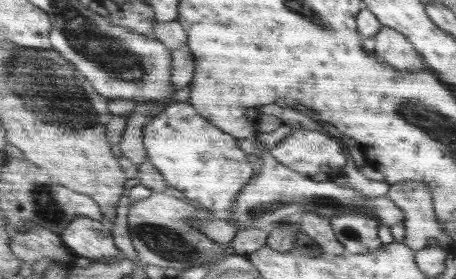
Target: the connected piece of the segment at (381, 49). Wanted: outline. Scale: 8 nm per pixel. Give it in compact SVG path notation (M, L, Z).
M382 26L373 37L376 40L375 54L392 67L401 72L419 72L427 69L425 59L414 49L413 43L396 29Z

